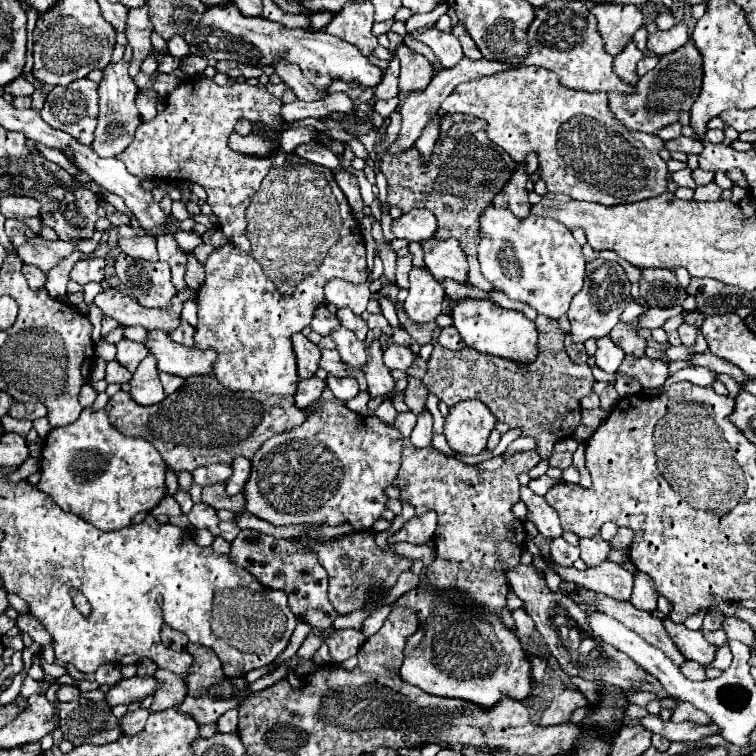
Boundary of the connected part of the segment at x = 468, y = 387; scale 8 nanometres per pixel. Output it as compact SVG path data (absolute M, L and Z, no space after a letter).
M539 314L534 323L538 331L538 357L528 367L520 367L508 359L482 355L472 347L448 351L436 343L422 383L448 407L466 399L480 399L498 421L520 427L522 435L532 435L538 443L538 455L548 459L554 453L556 441L574 435L580 425L578 401L592 393L596 379L588 365L576 365L568 359L564 349L566 333L560 329L558 321Z

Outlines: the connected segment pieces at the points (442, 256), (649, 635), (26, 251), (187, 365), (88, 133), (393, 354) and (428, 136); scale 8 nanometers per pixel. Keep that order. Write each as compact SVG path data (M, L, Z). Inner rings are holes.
M426 239L420 241L424 249L424 261L428 271L436 279L454 279L464 281L468 273L468 261L464 259L464 253L460 251L460 245L456 239Z
M580 589L580 599L574 599L574 603L582 605L584 609L588 605L598 607L606 615L622 621L628 629L636 631L642 639L646 639L654 647L660 647L672 659L672 663L676 663L678 667L682 663L686 663L686 657L676 649L676 645L672 643L670 635L666 633L662 621L656 619L652 613L640 611L640 609L632 607L632 603L620 603L608 595L600 595L600 593L588 591L588 589Z
M96 231L92 237L92 241L88 243L68 243L68 241L48 241L40 235L36 235L32 241L26 241L22 247L16 249L18 257L24 263L32 263L36 267L40 267L42 271L52 269L60 259L64 259L66 255L70 255L72 251L80 251L80 249L96 249L102 238L103 232Z
M154 329L148 331L144 347L156 359L158 371L178 375L188 379L192 375L212 375L212 363L216 359L216 351L200 351L198 347L188 349L180 347L170 339L168 333Z
M80 79L76 83L70 83L68 87L54 87L50 91L48 101L46 101L40 115L50 127L70 133L82 145L92 145L96 117L98 117L98 83L94 83L90 79Z
M388 345L388 347L384 349L384 365L386 365L390 371L392 371L392 369L406 371L412 363L414 363L414 355L410 353L408 347Z
M430 117L430 121L424 127L422 135L414 143L414 147L418 149L420 159L422 159L424 165L430 163L430 157L432 157L432 151L434 151L434 143L436 143L438 135L440 135L440 117Z

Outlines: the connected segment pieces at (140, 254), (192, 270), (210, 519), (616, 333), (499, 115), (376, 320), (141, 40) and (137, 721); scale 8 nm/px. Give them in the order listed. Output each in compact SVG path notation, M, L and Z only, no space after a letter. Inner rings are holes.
M142 235L142 237L132 237L132 239L120 239L118 247L134 257L134 259L146 259L146 261L158 261L156 253L156 239L152 235Z
M188 251L188 253L186 253L186 259L188 259L188 263L186 263L184 281L186 281L186 285L188 285L188 287L198 289L198 287L200 287L200 283L204 281L204 265L194 257L194 253L192 253L192 251Z
M196 503L196 505L192 507L192 511L190 511L186 517L188 517L188 521L190 521L196 529L208 529L214 537L220 535L216 509L208 507L206 503Z
M618 323L610 331L610 337L626 355L644 355L644 351L646 351L646 339L638 335L636 325Z
M520 67L504 71L502 75L482 77L462 83L448 95L442 103L444 113L466 113L486 121L486 135L492 143L506 149L506 153L522 163L526 153L536 151L540 161L540 177L550 193L566 193L576 201L594 201L606 207L636 203L666 191L666 163L660 159L658 151L664 141L656 135L642 131L628 131L610 111L608 95L602 91L578 91L560 87L556 75L542 67Z
M370 315L367 323L370 329L374 329L374 327L380 327L380 329L384 331L384 335L392 335L392 327L388 325L388 321L386 321L382 315Z
M138 7L138 9L130 9L128 13L128 43L132 47L132 63L130 63L130 77L134 79L140 73L140 65L142 61L150 55L152 45L150 45L150 35L152 35L154 27L150 23L148 17L148 7Z
M136 709L132 713L126 713L124 719L120 719L120 727L124 731L124 735L138 735L144 729L144 723L148 719L148 709Z

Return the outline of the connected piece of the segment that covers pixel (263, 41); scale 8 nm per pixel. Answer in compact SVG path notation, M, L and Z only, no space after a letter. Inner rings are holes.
M232 3L228 7L212 7L204 13L200 27L188 31L184 35L192 55L200 55L204 59L234 59L244 65L252 67L266 67L274 61L286 59L302 69L302 73L310 79L316 89L328 89L334 81L344 83L358 83L360 87L376 87L382 81L382 69L372 65L368 57L364 57L356 47L328 35L328 33L314 33L304 29L288 29L280 23L262 19L262 17L246 17L240 9Z

